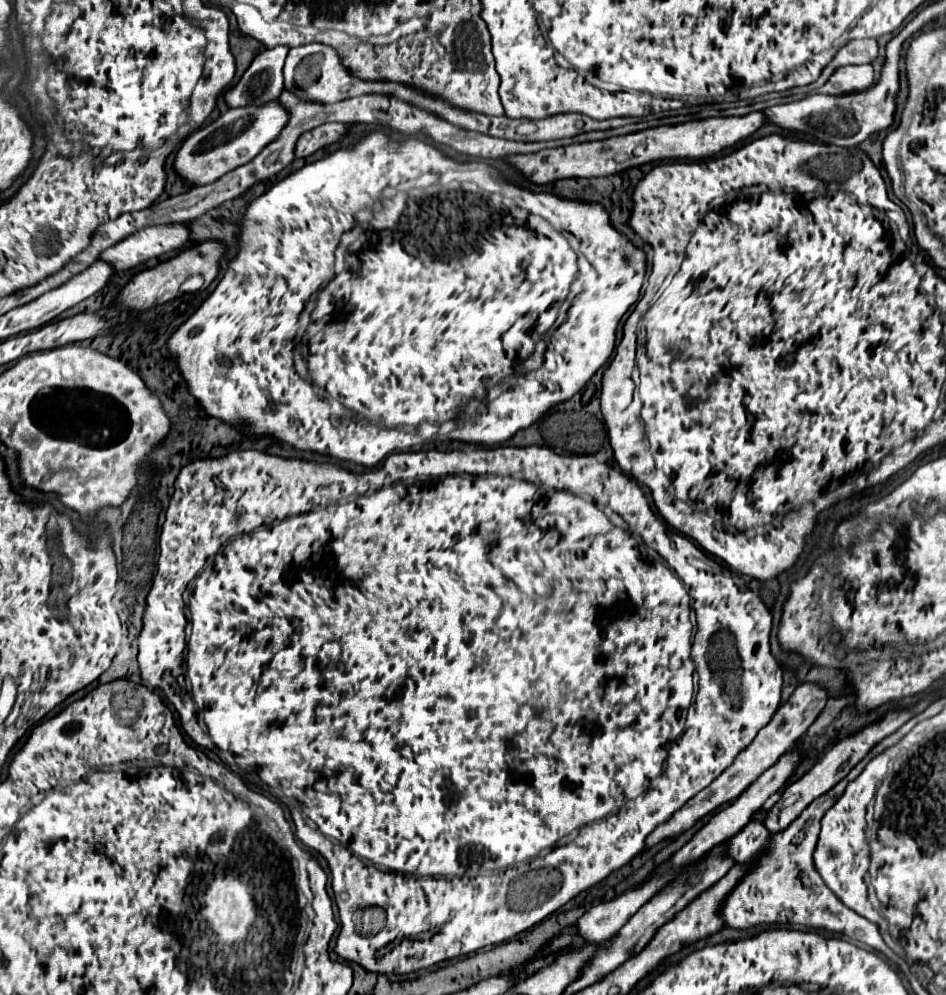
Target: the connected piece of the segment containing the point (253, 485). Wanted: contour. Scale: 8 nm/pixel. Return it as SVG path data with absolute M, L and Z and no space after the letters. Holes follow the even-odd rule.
M502 445L502 447L476 447L474 449L447 452L432 449L428 453L425 450L394 453L386 458L380 469L362 471L362 473L354 473L354 471L342 467L340 463L316 463L316 461L306 461L306 459L284 459L284 457L276 457L276 455L270 455L270 453L264 453L264 451L256 451L256 449L236 449L236 451L230 451L228 455L216 457L216 459L192 461L186 467L182 467L182 471L180 471L180 475L176 479L176 489L174 489L174 495L170 499L170 507L168 507L166 521L164 521L164 527L162 527L162 537L160 537L158 571L156 571L154 585L150 589L150 595L148 595L146 603L148 605L146 605L146 611L144 611L144 627L142 627L142 633L138 637L138 643L140 643L138 663L140 663L142 679L148 685L160 689L166 695L166 699L174 705L174 709L180 715L182 729L188 733L188 737L196 745L200 745L204 749L212 749L212 741L214 741L214 745L220 751L232 753L238 759L240 765L256 767L256 775L266 785L277 787L280 782L280 789L284 791L284 795L298 803L298 809L304 815L304 819L294 821L294 825L296 825L295 835L304 846L316 849L328 861L328 867L330 867L330 873L332 873L332 889L334 889L336 905L338 905L338 913L340 913L340 931L338 931L334 951L336 951L336 955L340 959L354 961L354 963L362 965L366 971L374 971L374 973L406 975L406 973L412 973L412 971L418 971L418 969L438 965L438 963L448 961L448 959L456 959L456 957L474 953L474 951L490 947L490 945L504 943L504 941L516 937L518 933L528 931L530 927L538 925L542 919L556 913L562 905L566 905L570 899L574 899L580 891L586 891L586 889L594 887L596 883L606 879L612 871L616 871L622 865L630 863L630 859L644 849L644 839L654 831L656 825L668 821L674 811L678 811L688 799L692 799L696 793L700 793L704 787L708 787L724 769L728 769L734 763L736 755L740 751L744 751L754 741L756 733L772 719L772 715L776 713L776 709L778 709L778 705L782 701L782 669L780 669L778 661L770 653L772 615L770 615L770 609L762 603L762 599L754 591L749 591L744 579L741 578L741 583L734 583L730 571L726 567L722 567L720 563L716 563L712 557L708 557L702 549L698 549L688 537L674 535L674 533L666 531L664 525L652 513L652 509L650 509L642 489L638 487L638 483L628 479L628 475L624 475L620 469L610 467L606 463L598 463L592 455L558 455L552 449L548 449L548 446L510 447ZM658 551L666 551L666 557L662 557L666 561L666 565L664 565L664 561L660 561ZM194 577L196 577L195 588L190 589L188 587L192 635L190 635L188 645L186 645L188 647L188 655L186 655L188 671L186 671L186 675L188 675L188 679L192 683L192 697L194 697L196 705L204 713L204 723L208 727L208 733L200 727L198 719L196 719L194 701L190 699L190 695L186 691L184 671L182 671L182 665L184 665L184 657L182 657L184 629L186 629L182 593L186 591L186 585ZM684 587L690 593L696 591L696 593L692 593L694 611L696 611L696 635L694 635L694 641L692 641L693 625L690 623L690 595L688 595L688 591ZM256 663L260 663L260 683L258 683L256 675L252 675L252 671L256 673L256 669L252 669L252 665L256 665ZM694 665L696 665L696 671L698 671L698 677L700 677L700 681L698 681L700 689L698 689L698 693L694 697L694 705L690 705L692 695L694 695L694 685L692 685ZM544 867L556 869L558 879L526 879L530 883L534 881L534 885L512 885L512 881L516 877L520 877L520 875L524 875L528 871L544 869Z

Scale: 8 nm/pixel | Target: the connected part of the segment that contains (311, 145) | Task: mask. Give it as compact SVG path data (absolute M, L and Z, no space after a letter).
M326 123L318 129L312 129L304 133L296 143L296 155L312 155L322 147L328 147L332 143L338 143L346 133L350 125L344 123Z

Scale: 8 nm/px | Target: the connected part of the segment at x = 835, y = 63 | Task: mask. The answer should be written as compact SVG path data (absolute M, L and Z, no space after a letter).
M852 39L848 41L830 61L830 65L826 65L826 69L822 71L820 79L812 85L808 85L810 91L816 91L820 85L826 83L826 79L834 73L834 69L842 67L842 65L862 65L862 63L872 63L878 55L878 45L876 39Z

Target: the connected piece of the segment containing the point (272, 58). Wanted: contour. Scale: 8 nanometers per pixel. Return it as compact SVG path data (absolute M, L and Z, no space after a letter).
M274 47L274 49L266 49L260 55L256 55L252 65L242 75L242 79L224 93L226 105L230 109L234 109L234 107L246 107L246 105L264 105L264 101L278 99L282 89L284 89L282 67L284 67L286 55L288 55L288 47Z

